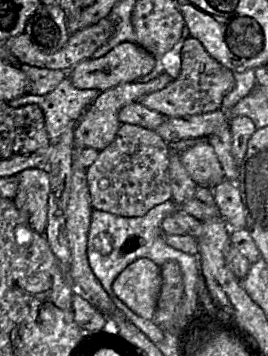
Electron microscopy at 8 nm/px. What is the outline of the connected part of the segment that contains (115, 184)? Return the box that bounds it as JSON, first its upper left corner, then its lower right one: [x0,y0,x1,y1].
[86,124,172,217]

